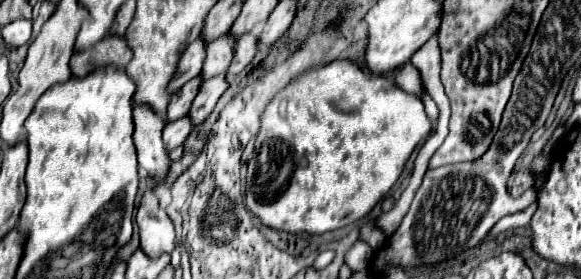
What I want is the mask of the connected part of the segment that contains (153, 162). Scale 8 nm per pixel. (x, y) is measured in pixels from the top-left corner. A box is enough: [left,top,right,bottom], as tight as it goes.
[133,102,169,180]

